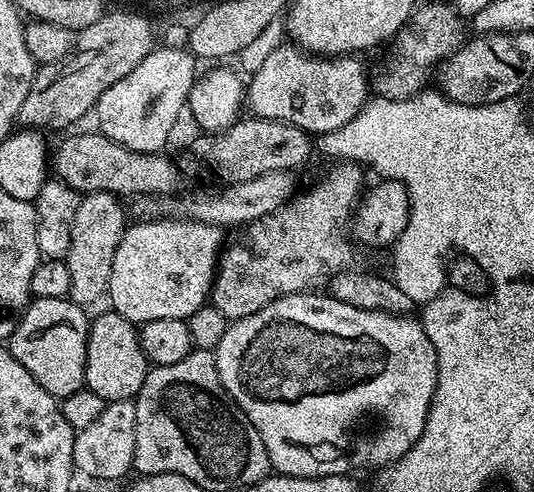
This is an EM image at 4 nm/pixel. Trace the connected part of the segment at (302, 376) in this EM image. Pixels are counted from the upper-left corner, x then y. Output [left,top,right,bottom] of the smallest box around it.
[215,292,437,476]

